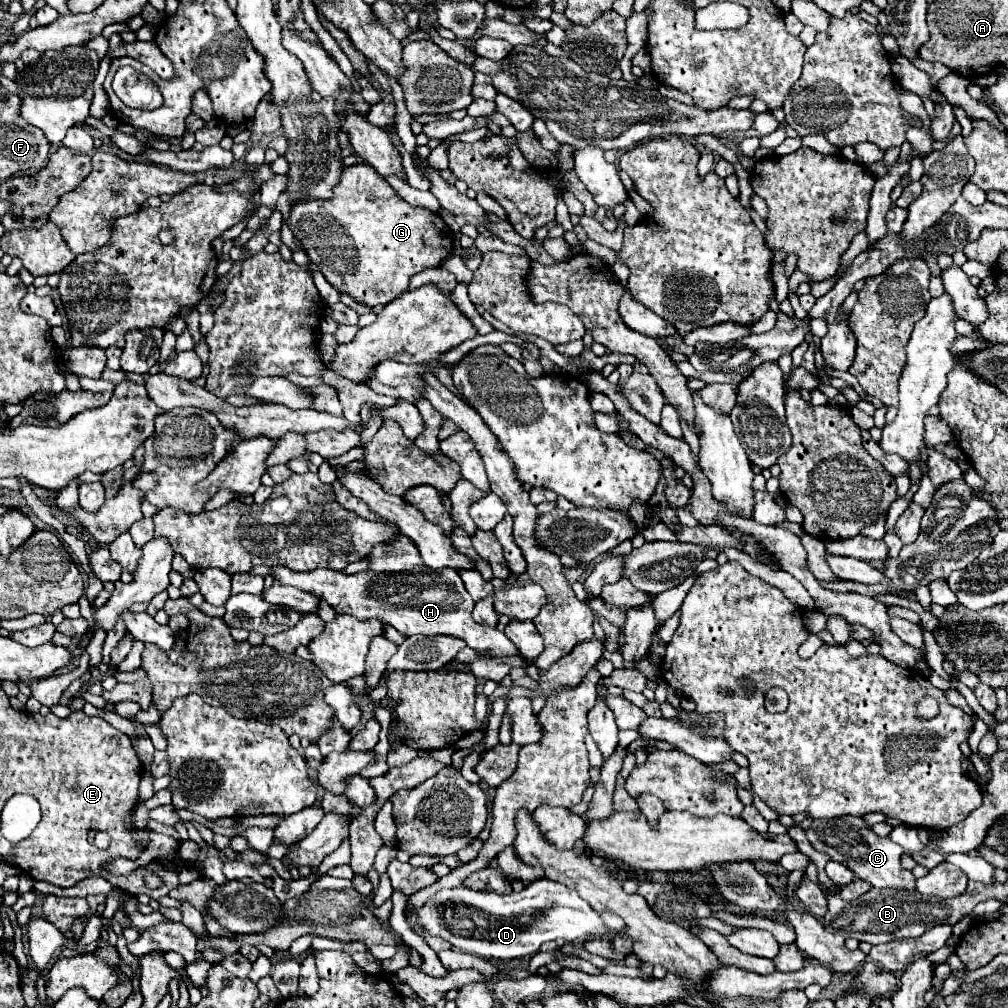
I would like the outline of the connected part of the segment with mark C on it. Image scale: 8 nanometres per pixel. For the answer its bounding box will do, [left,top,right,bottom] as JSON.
[807,818,915,890]

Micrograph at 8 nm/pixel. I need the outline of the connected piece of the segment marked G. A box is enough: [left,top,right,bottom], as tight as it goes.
[287,164,453,306]

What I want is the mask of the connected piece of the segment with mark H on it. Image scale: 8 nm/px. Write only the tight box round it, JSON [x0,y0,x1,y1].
[273,566,517,656]

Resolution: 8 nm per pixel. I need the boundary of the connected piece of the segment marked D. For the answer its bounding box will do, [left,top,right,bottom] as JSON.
[405,878,623,960]

